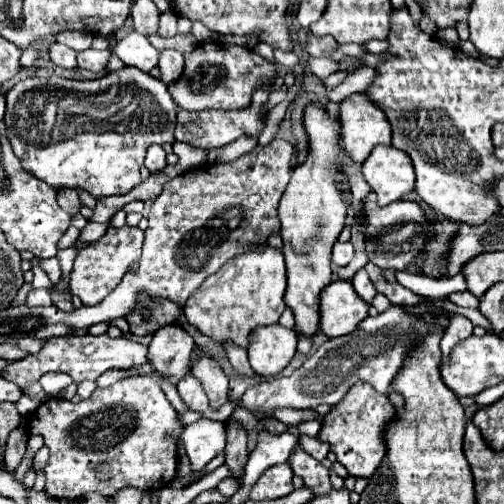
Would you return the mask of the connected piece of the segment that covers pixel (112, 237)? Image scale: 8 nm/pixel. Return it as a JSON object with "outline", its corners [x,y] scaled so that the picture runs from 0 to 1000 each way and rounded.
{"outline":[[[246,446],[238,454],[218,450],[210,466],[175,486],[159,498],[159,506],[147,518],[147,530],[139,538],[139,581],[159,589],[167,605],[194,601],[194,593],[206,593],[246,550],[246,542],[278,518],[282,506],[282,482],[286,482],[286,458],[278,450]]]}

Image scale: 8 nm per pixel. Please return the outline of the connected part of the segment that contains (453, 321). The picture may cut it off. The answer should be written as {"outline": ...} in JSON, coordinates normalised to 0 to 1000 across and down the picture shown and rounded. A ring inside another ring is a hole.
{"outline":[[[897,625],[893,629],[893,645],[885,649],[885,661],[877,669],[877,704],[881,704],[881,712],[889,712],[889,704],[893,704],[893,696],[901,692],[905,681],[913,681],[917,673],[937,665],[937,653],[940,653],[940,645],[937,645],[933,633],[925,633],[917,625]]]}

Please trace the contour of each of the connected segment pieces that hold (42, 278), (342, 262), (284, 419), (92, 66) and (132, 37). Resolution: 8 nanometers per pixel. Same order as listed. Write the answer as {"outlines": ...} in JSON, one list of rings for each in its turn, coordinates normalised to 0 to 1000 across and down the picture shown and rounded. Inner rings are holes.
{"outlines":[[[[67,510],[62,516],[62,536],[67,542],[67,554],[63,558],[63,565],[67,571],[93,571],[101,567],[99,556],[87,536],[79,530],[81,514],[75,510]]],[[[669,478],[659,494],[659,522],[675,530],[687,528],[696,516],[698,500],[700,488],[696,486],[696,480],[677,482]]],[[[544,812],[544,831],[563,843],[591,843],[611,831],[631,831],[623,815],[591,815],[591,812]]],[[[171,97],[155,105],[155,133],[159,137],[175,137],[175,141],[206,141],[218,117],[218,101],[187,101],[187,97]]],[[[262,62],[254,73],[234,81],[222,105],[230,105],[250,129],[274,133],[278,141],[290,145],[313,129],[317,113],[317,101],[286,69],[274,69],[270,62]]]]}

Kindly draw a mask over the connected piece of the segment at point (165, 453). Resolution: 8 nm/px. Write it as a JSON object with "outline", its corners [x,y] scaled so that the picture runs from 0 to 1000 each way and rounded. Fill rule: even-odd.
{"outline":[[[302,748],[238,752],[210,772],[190,772],[159,800],[143,800],[119,788],[87,796],[60,827],[56,859],[83,863],[91,887],[99,891],[99,911],[87,923],[91,978],[107,990],[159,994],[159,986],[179,974],[222,986],[246,966],[274,966],[286,974],[321,970],[349,946],[351,879],[337,871],[337,859],[345,863],[345,855],[361,851],[349,823],[353,819]]]}

